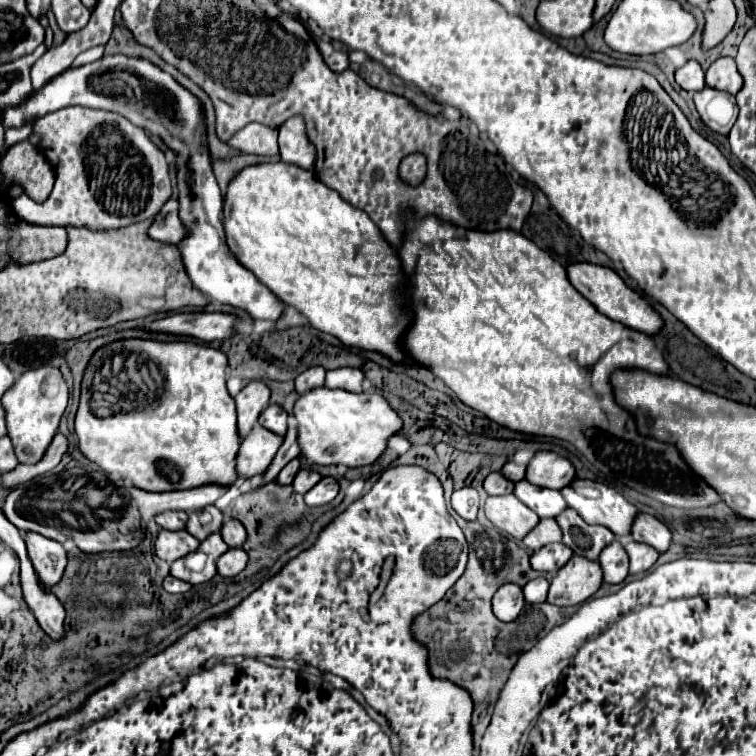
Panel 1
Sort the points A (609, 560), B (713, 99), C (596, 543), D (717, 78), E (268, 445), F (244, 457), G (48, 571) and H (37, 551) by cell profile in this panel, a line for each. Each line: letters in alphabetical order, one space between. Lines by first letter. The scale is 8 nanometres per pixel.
A
B
C
D
E F
G H

